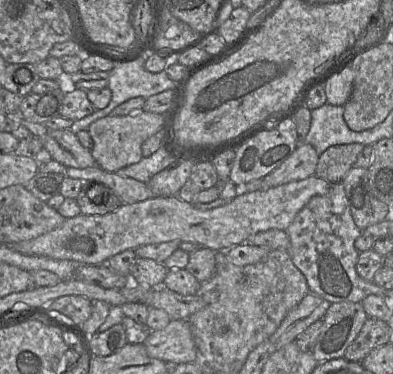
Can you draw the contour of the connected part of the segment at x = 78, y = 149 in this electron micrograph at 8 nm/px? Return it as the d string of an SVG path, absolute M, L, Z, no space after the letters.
M49 129L44 139L44 148L54 160L66 167L88 168L97 166L91 151L80 143L76 134L70 129Z

